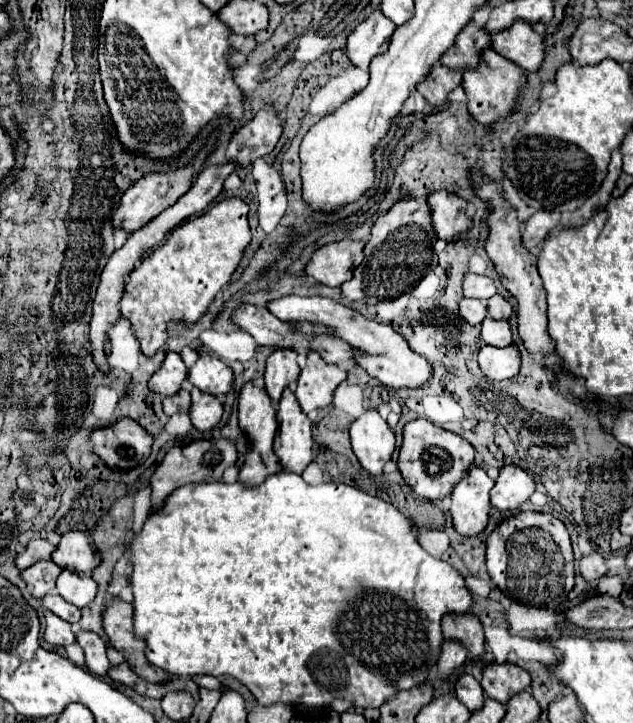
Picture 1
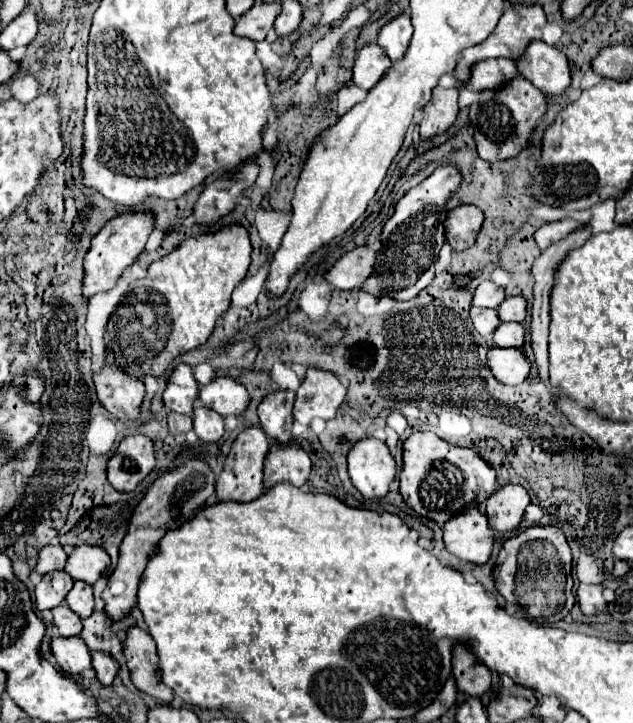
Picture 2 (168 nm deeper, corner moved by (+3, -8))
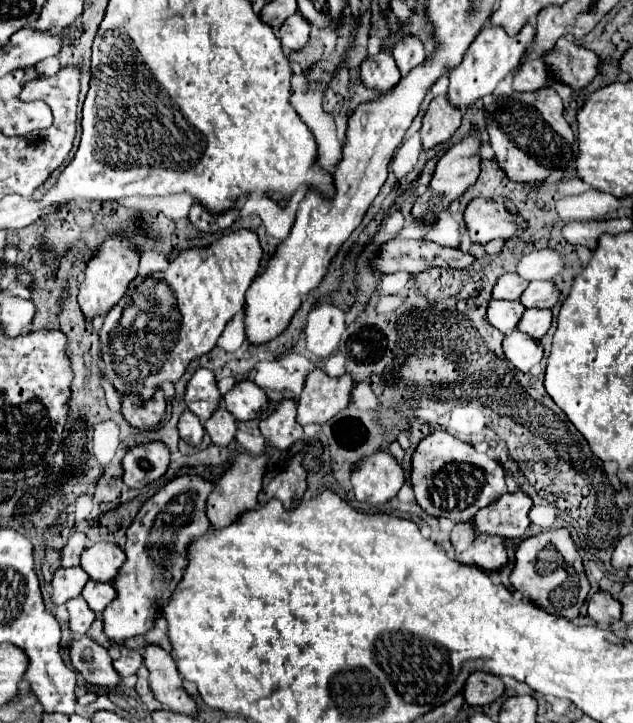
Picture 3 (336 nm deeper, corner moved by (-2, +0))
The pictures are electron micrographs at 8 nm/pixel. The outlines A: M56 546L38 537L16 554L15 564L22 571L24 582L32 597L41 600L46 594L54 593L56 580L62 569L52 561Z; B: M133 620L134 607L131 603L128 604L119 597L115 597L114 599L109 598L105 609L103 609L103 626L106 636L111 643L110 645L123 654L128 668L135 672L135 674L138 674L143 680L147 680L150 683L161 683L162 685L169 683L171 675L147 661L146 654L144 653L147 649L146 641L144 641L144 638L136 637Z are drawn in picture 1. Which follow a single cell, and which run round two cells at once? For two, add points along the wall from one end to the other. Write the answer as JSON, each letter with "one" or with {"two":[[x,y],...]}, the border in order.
{"A":{"two":[[51,560],[39,560],[22,571]]},"B":"one"}

